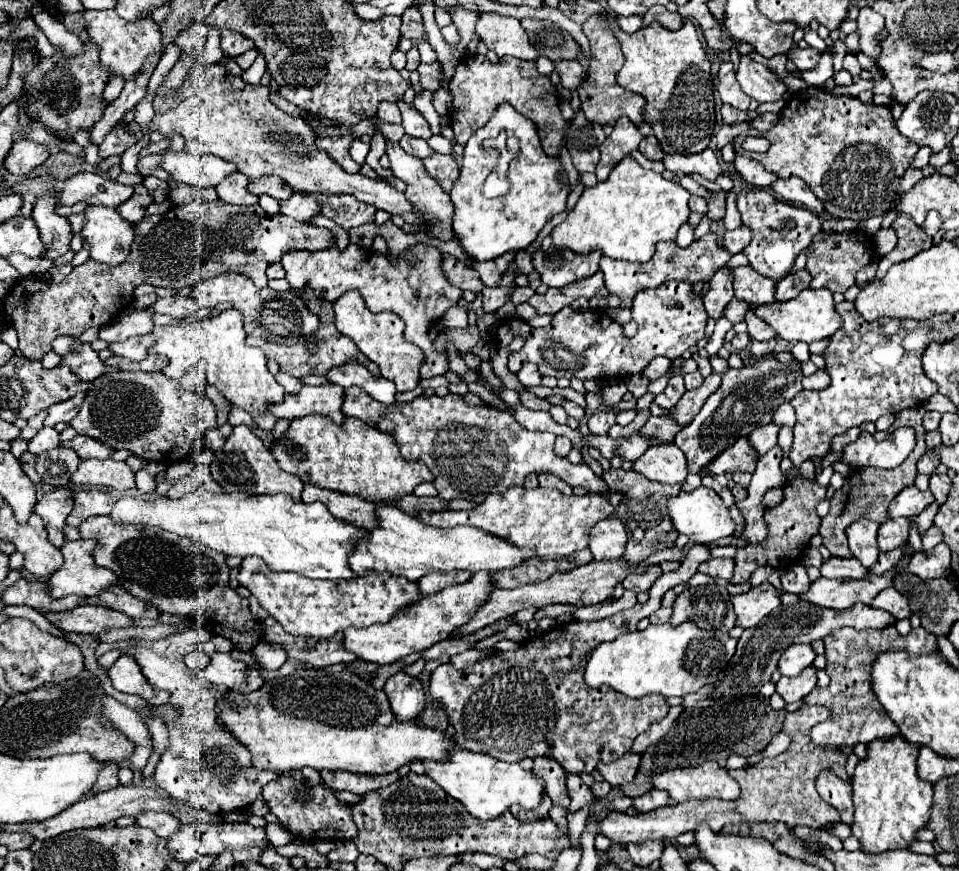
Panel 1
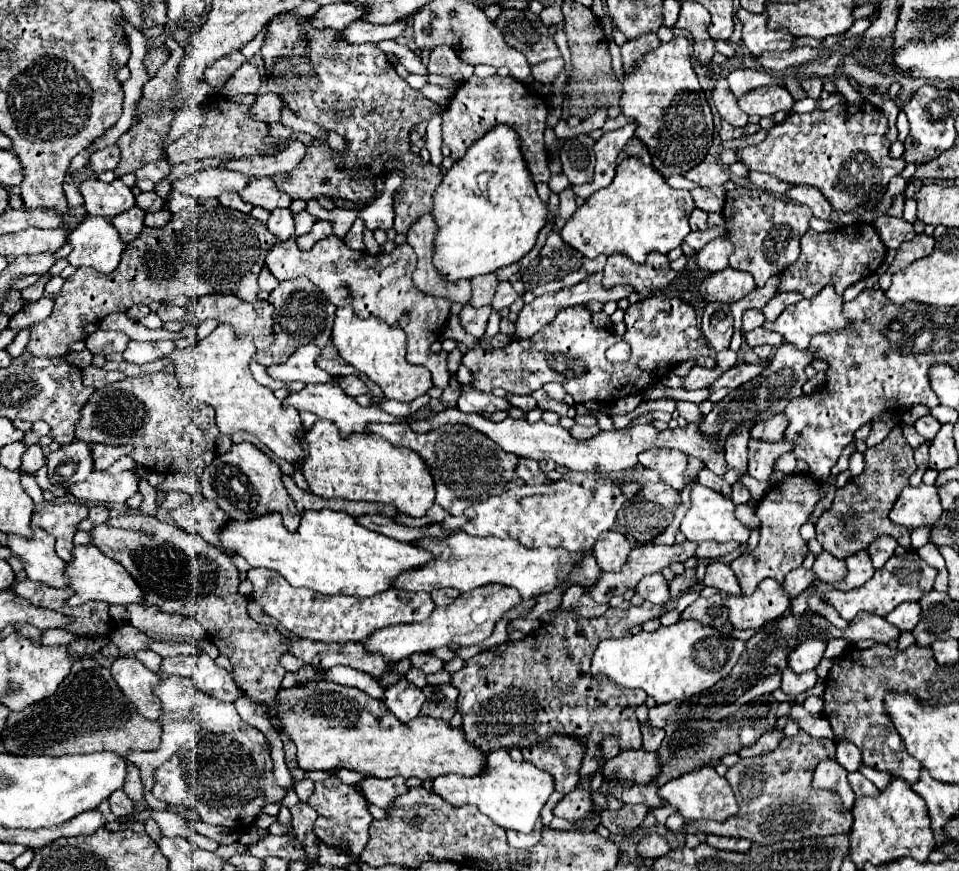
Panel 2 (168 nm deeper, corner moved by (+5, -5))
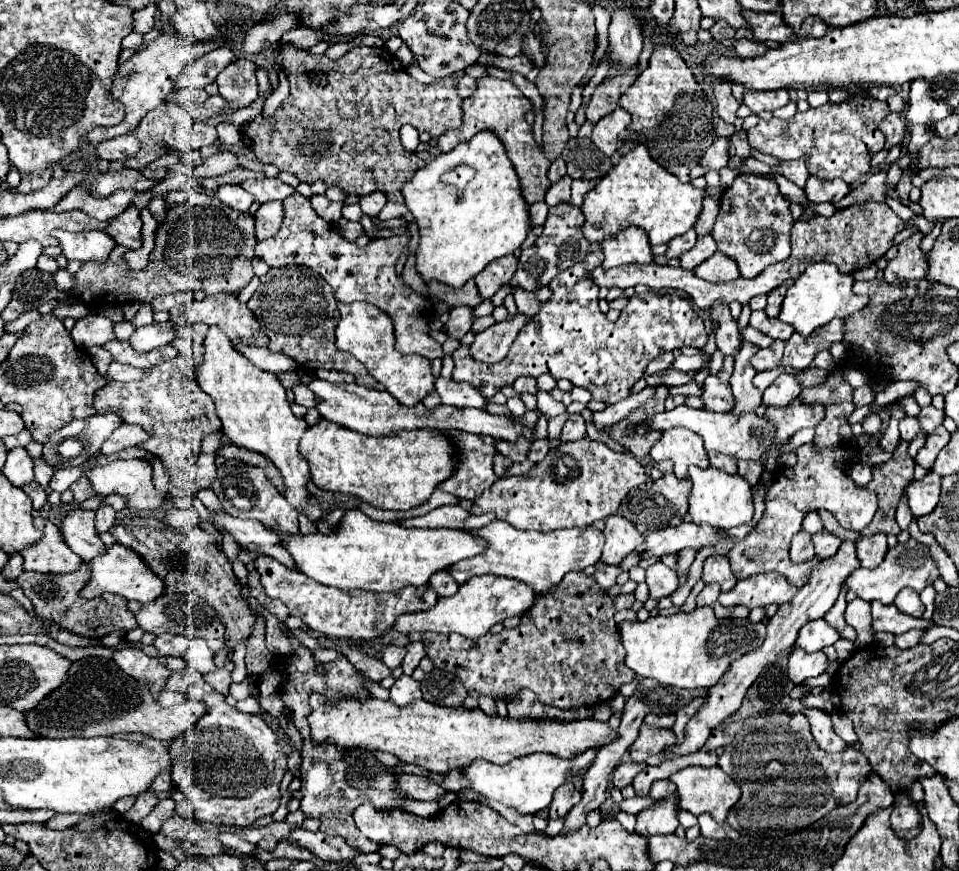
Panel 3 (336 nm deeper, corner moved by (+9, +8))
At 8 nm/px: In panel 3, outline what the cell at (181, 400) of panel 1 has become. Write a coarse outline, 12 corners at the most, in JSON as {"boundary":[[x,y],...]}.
{"boundary":[[179,357],[95,391],[97,413],[147,429],[141,449],[195,487],[215,405]]}

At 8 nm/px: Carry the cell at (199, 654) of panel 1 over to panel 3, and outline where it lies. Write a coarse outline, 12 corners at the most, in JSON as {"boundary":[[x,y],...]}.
{"boundary":[[159,635],[153,645],[159,655],[183,657],[189,639]]}

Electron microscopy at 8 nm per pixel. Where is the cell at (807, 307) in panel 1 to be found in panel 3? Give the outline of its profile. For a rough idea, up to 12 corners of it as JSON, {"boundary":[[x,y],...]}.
{"boundary":[[809,265],[787,289],[779,319],[807,337],[869,303],[853,275]]}

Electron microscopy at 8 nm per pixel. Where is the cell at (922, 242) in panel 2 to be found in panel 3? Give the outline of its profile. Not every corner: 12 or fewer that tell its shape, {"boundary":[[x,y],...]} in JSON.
{"boundary":[[915,231],[899,245],[883,271],[885,281],[923,279],[925,233]]}

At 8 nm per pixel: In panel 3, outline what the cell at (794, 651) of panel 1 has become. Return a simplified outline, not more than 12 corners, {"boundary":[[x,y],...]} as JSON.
{"boundary":[[825,619],[809,621],[795,647],[815,653],[839,639]]}

